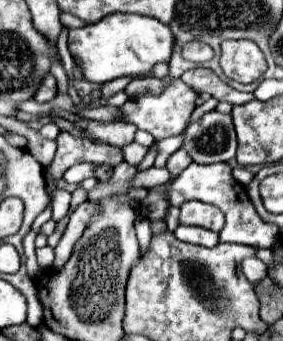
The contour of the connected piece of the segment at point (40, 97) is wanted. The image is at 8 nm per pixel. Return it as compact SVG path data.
M44 75L40 87L36 89L34 99L36 99L38 103L46 103L46 101L52 101L54 97L56 97L56 81L54 81L52 75Z

